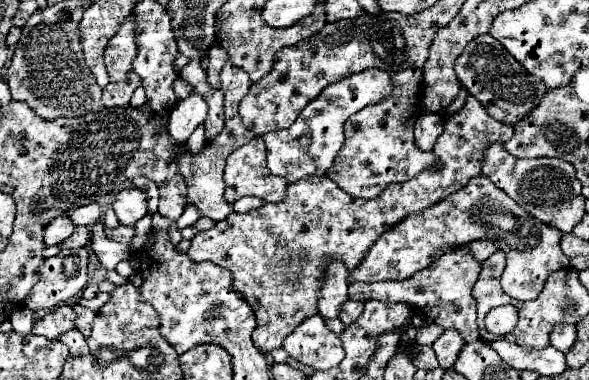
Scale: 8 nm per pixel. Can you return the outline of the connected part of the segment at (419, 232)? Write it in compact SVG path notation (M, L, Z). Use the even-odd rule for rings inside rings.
M476 175L466 187L446 197L444 201L432 205L420 215L406 217L392 231L384 233L378 243L372 245L368 255L348 277L354 281L380 281L380 279L408 279L412 273L428 267L434 253L444 247L462 247L474 239L492 241L506 255L506 271L502 277L502 289L510 297L530 297L534 299L546 277L560 267L568 267L568 257L560 251L560 231L544 225L536 217L528 215L520 205L510 199L502 189L498 189L486 175Z

